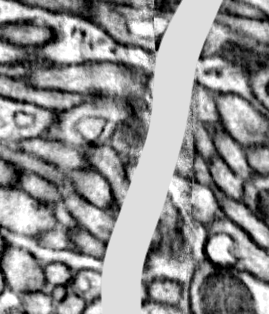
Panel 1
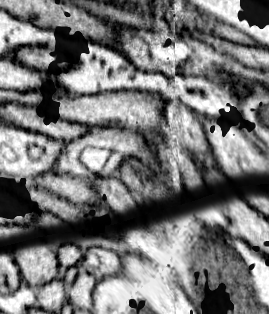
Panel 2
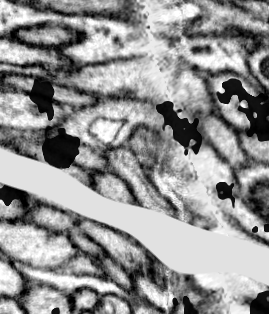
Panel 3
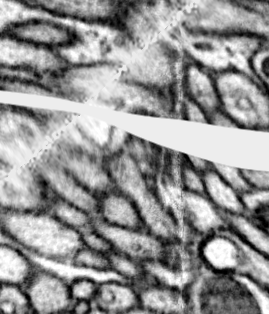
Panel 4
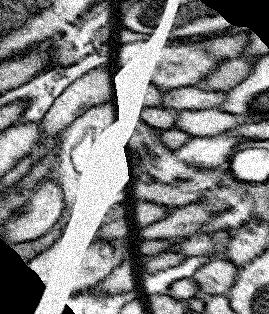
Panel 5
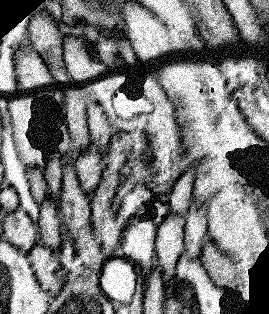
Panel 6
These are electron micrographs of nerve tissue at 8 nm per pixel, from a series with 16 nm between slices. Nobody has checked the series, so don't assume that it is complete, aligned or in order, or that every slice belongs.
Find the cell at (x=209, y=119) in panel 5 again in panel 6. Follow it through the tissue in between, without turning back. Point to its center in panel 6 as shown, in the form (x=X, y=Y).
(x=169, y=247)

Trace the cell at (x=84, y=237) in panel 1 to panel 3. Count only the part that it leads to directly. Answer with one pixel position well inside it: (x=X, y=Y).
(x=118, y=273)

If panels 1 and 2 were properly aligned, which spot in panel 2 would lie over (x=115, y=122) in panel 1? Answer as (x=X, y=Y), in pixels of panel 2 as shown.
(x=121, y=153)

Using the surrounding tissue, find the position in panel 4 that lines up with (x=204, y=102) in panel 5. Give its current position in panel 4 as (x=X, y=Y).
(x=235, y=182)

